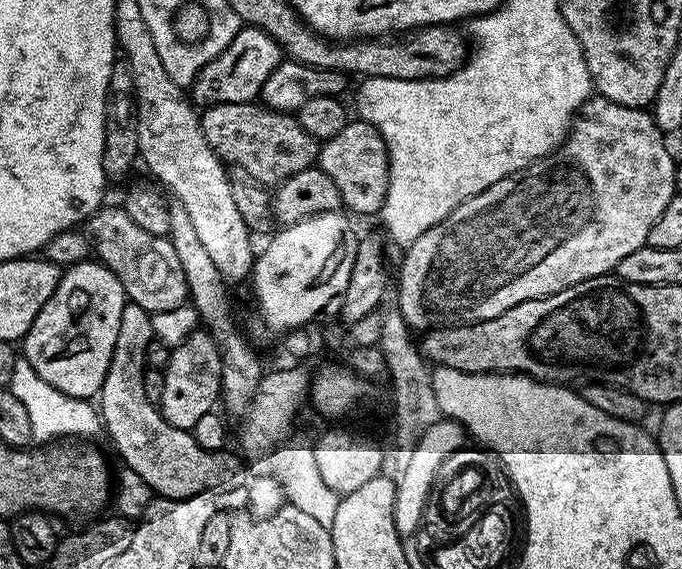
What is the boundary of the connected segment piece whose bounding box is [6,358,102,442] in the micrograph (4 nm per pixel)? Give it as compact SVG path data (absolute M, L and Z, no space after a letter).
M18 358L14 362L14 374L10 374L10 382L6 386L14 394L14 398L18 398L22 406L26 406L33 441L56 442L59 441L56 440L59 436L92 436L96 431L101 431L101 414L95 403L60 393L50 383L44 382L26 359Z

